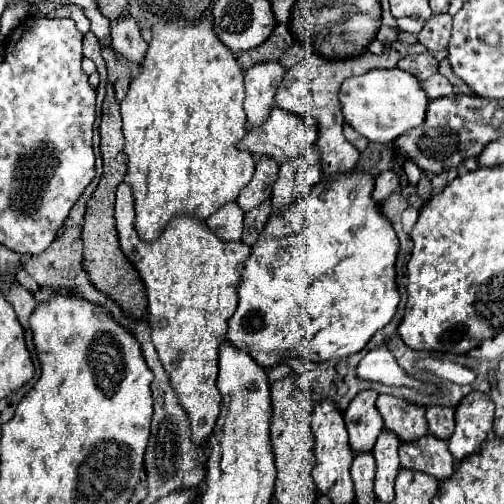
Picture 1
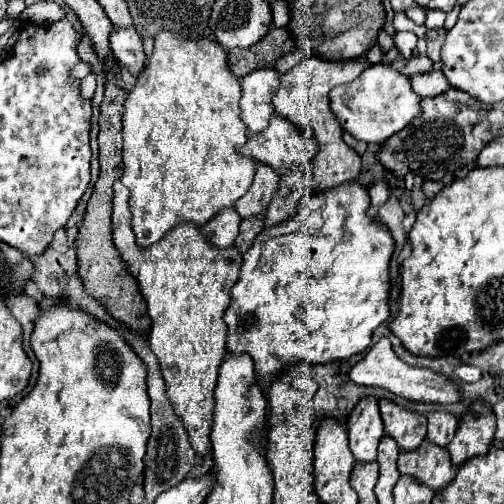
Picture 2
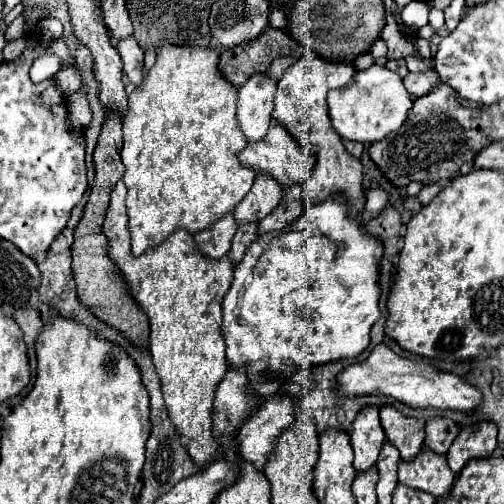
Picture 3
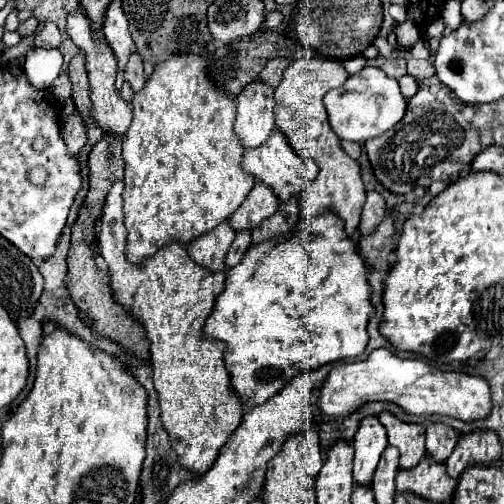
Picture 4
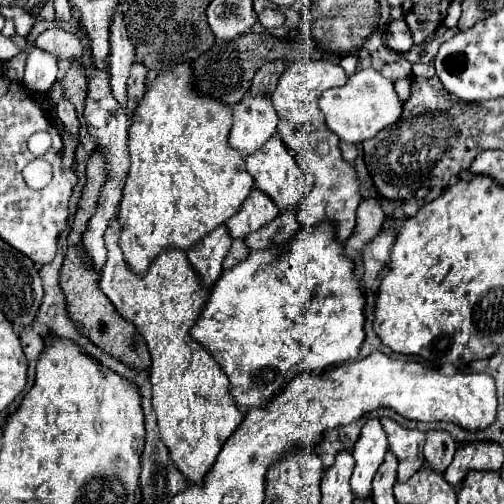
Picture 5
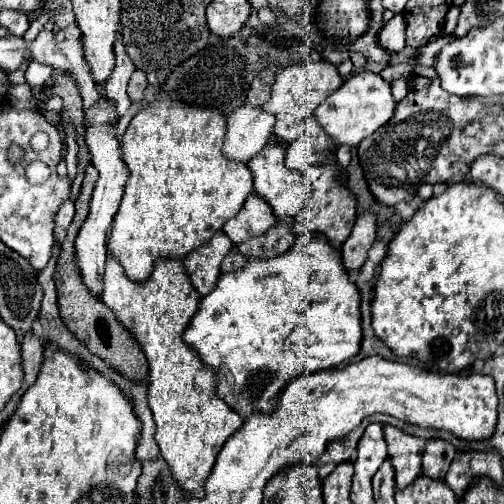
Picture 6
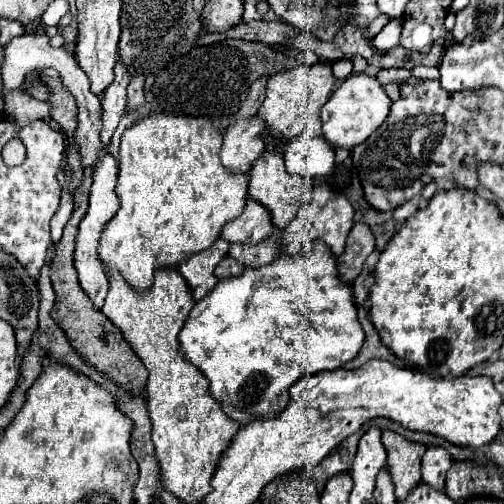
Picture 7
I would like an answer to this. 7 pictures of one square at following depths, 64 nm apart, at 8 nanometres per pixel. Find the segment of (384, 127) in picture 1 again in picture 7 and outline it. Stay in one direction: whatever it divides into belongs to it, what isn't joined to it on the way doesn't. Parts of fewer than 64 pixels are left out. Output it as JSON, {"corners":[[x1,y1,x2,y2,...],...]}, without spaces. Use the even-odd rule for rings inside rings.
{"corners":[[352,74,340,84,340,88,328,98,324,108,320,110,322,136,336,148,352,150,354,146,362,144,386,120,390,104,390,98,386,96,382,84,374,76]]}

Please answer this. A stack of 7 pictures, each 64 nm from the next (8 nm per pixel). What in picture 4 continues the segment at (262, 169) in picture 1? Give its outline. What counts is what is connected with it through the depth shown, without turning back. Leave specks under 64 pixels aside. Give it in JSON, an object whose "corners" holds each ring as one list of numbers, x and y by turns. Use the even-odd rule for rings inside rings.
{"corners":[[256,182,254,188,250,190,250,194,246,196,246,200,242,202,242,206,232,214,232,218,228,222,232,224,232,228,236,232,252,230,260,222,270,218,276,210,278,210,276,194,270,188,266,188,262,182]]}

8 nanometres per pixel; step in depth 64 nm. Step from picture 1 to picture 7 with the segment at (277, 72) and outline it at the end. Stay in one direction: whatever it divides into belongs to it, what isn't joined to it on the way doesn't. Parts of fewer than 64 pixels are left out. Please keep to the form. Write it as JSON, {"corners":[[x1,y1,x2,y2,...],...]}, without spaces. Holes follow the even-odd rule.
{"corners":[[256,116,248,120,236,120,232,128,224,134,224,144,220,152,220,160,228,172,246,174,252,168,252,162,264,152,264,144,258,134,266,128,266,122]]}

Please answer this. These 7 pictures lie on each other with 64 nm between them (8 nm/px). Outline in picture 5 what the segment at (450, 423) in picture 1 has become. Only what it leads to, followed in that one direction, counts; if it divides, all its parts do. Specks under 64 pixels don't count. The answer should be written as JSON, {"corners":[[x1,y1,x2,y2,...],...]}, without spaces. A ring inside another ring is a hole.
{"corners":[[428,432,426,434,426,446,424,446,424,458,426,466,434,472,442,474,448,464,452,462,452,456,456,452,456,442,448,432]]}

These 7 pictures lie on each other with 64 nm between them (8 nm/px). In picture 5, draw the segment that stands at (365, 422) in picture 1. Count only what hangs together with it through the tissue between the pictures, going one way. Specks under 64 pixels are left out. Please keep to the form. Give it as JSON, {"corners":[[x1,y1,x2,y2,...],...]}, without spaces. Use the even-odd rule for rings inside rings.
{"corners":[[368,420,362,428,362,434,354,446,354,460,356,468,352,474,352,492,356,498,370,498,372,494,372,478,378,466,388,452,386,432,382,430,380,420]]}

